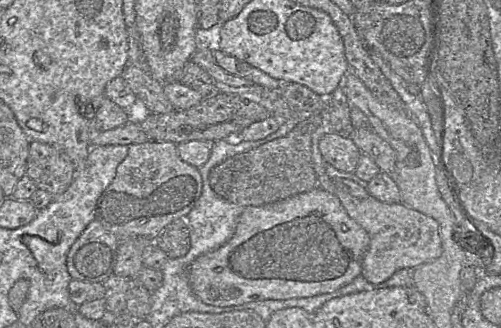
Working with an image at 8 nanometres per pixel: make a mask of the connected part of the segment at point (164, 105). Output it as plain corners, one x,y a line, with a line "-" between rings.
127,63
120,76
150,113
164,114
175,110
164,93
164,84
154,79
149,72

